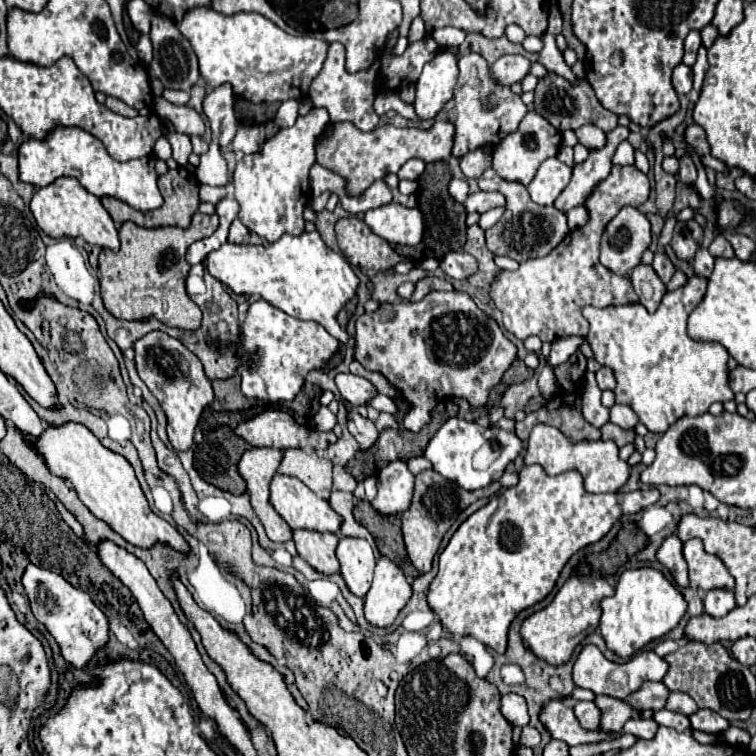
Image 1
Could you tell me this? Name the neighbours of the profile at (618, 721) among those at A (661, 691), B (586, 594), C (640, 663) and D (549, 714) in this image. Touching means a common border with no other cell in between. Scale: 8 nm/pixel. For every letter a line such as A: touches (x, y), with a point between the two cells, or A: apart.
A: touches (630, 705)
B: apart
C: touches (611, 695)
D: touches (609, 730)

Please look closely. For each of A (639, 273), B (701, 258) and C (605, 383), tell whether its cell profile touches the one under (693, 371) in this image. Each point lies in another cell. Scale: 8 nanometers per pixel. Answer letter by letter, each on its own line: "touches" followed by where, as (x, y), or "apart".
A: touches (657, 306)
B: touches (701, 276)
C: touches (613, 375)

